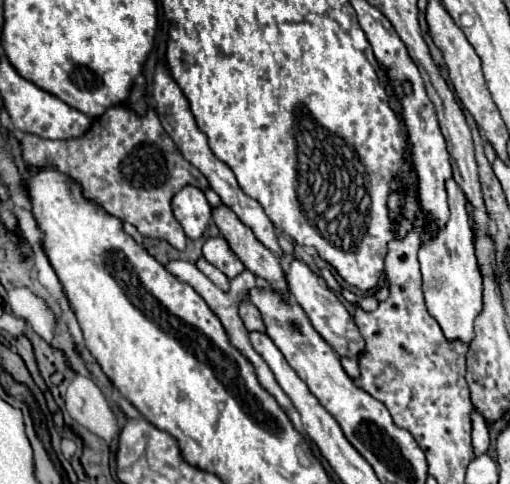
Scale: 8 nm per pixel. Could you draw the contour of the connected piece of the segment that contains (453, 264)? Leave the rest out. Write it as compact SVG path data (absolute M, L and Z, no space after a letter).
M453 178L447 180L447 196L451 216L443 232L439 232L439 236L435 236L431 244L423 244L423 248L419 250L423 294L429 314L439 322L445 338L451 342L455 340L471 342L475 336L473 322L483 312L483 280L475 258L473 232L465 210L465 194L461 192L461 188L455 184Z

